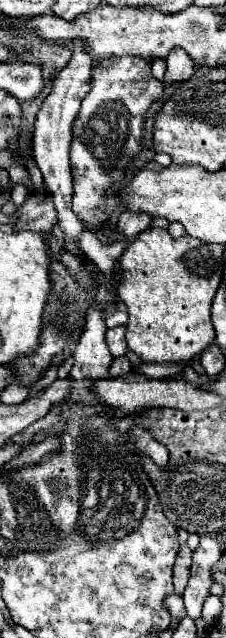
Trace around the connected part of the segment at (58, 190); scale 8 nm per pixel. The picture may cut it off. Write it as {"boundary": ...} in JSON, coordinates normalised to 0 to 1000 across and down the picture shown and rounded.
{"boundary":[[[332,63],[314,100],[296,100],[296,107],[279,107],[243,119],[235,141],[217,144],[217,150],[181,163],[181,172],[173,172],[164,188],[155,188],[155,207],[146,207],[146,248],[155,248],[164,260],[173,260],[181,273],[190,273],[190,282],[208,288],[217,301],[235,304],[243,329],[261,335],[261,354],[279,357],[279,364],[296,370],[288,373],[288,389],[332,392],[350,398],[367,398],[367,395],[350,392],[332,376],[376,361],[376,354],[314,329],[323,288],[314,288],[314,263],[305,263],[305,226],[323,219],[323,204],[314,204],[323,188],[341,182],[358,157],[385,150],[394,135],[403,135],[403,110],[412,110],[403,88],[385,88],[376,78],[367,78],[367,69],[350,69],[350,63]]]}

